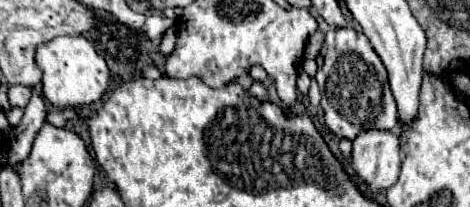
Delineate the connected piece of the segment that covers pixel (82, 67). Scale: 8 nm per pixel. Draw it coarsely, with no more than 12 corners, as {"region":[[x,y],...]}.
{"region":[[86,37],[36,51],[56,107],[102,99],[110,71]]}

